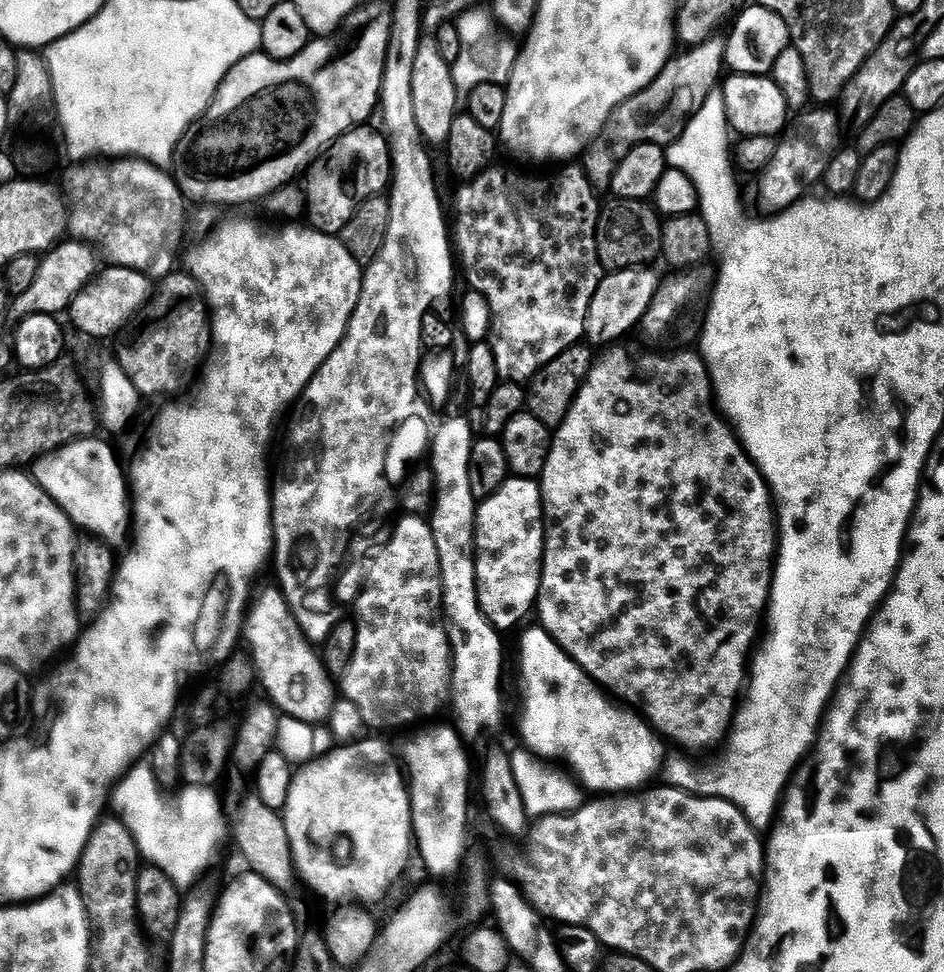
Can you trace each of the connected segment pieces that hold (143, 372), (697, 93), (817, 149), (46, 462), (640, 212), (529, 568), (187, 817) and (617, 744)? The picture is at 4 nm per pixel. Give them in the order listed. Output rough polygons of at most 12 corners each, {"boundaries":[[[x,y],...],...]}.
{"boundaries":[[[159,281],[118,363],[141,397],[176,396],[214,348],[204,289]],[[723,35],[673,55],[582,156],[597,190],[635,144],[667,146],[725,71]],[[812,106],[759,177],[760,200],[791,208],[823,181],[840,120]],[[75,440],[34,478],[77,529],[117,546],[130,484],[115,450]],[[609,199],[596,241],[605,273],[653,263],[662,217],[651,203]],[[509,478],[476,509],[478,602],[501,633],[533,615],[544,499]],[[151,763],[117,779],[141,857],[186,890],[230,828],[211,787],[167,796]],[[539,626],[520,736],[584,790],[632,794],[665,747]]]}

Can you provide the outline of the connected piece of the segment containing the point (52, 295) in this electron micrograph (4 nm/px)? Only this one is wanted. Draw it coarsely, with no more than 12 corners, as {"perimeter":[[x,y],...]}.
{"perimeter":[[72,238],[45,253],[38,275],[13,297],[19,322],[55,316],[99,273],[87,241]]}

